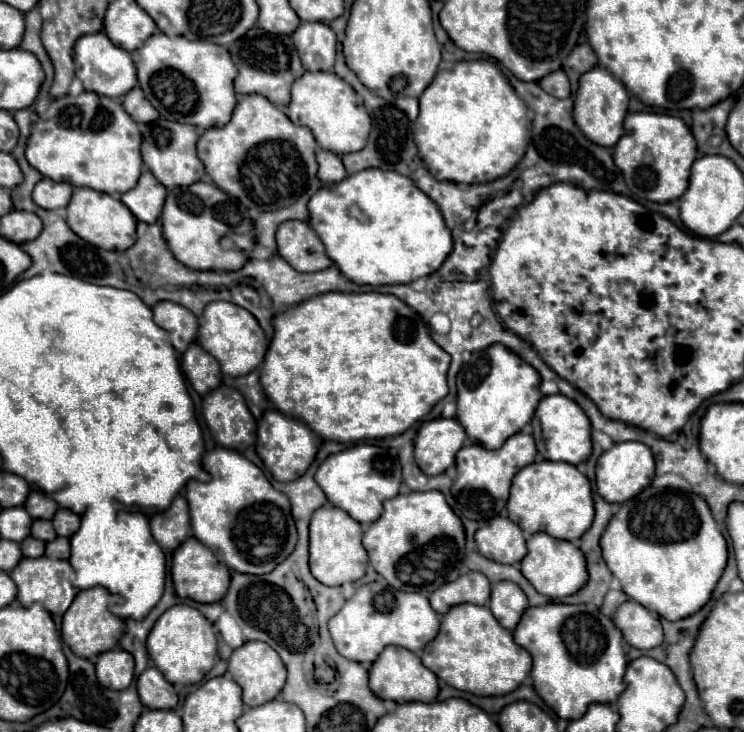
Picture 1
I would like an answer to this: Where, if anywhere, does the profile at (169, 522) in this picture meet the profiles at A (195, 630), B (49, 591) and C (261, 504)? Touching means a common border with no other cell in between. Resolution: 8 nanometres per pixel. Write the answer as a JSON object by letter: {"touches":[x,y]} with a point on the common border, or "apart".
{"A":"apart","B":"apart","C":{"touches":[188,512]}}

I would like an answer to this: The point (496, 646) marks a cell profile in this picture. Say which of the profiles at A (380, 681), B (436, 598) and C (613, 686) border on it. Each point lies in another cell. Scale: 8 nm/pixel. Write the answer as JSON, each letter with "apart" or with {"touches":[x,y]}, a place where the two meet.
{"A":{"touches":[429,668]},"B":{"touches":[463,603]},"C":{"touches":[524,649]}}

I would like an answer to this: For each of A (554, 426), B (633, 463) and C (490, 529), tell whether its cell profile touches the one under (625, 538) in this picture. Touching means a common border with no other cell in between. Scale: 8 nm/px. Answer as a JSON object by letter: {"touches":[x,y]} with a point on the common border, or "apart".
{"A":"apart","B":{"touches":[636,495]},"C":"apart"}

